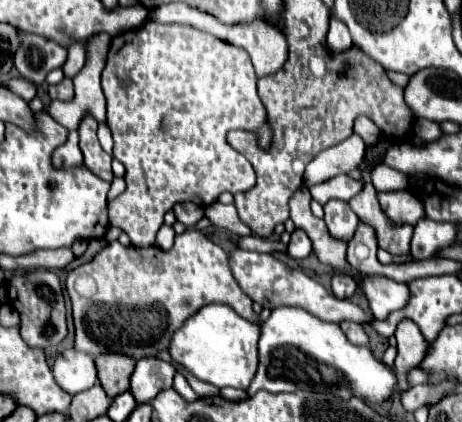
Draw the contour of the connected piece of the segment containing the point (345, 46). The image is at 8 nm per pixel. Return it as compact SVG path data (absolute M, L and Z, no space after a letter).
M330 20L328 30L328 50L332 54L342 54L352 48L352 40L348 36L348 28L340 20Z

